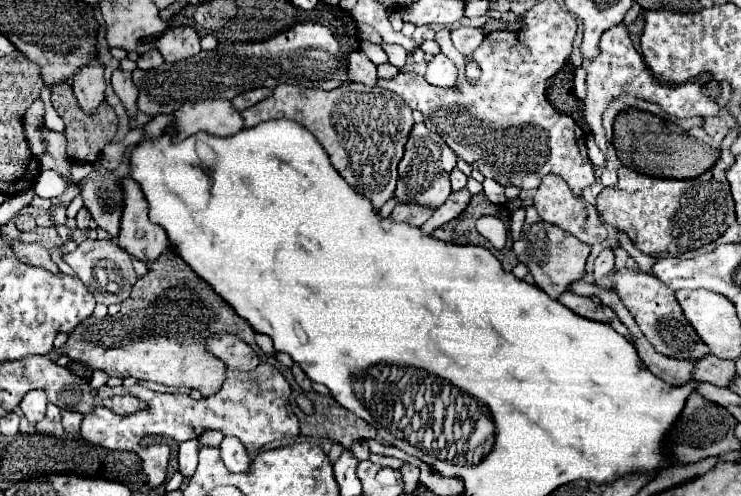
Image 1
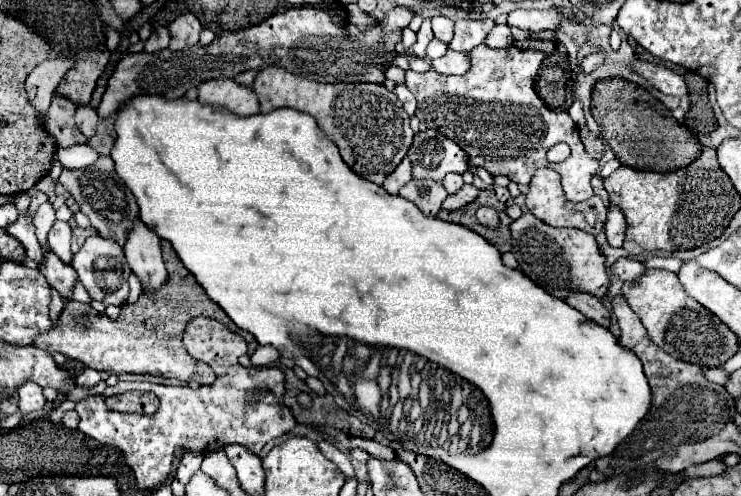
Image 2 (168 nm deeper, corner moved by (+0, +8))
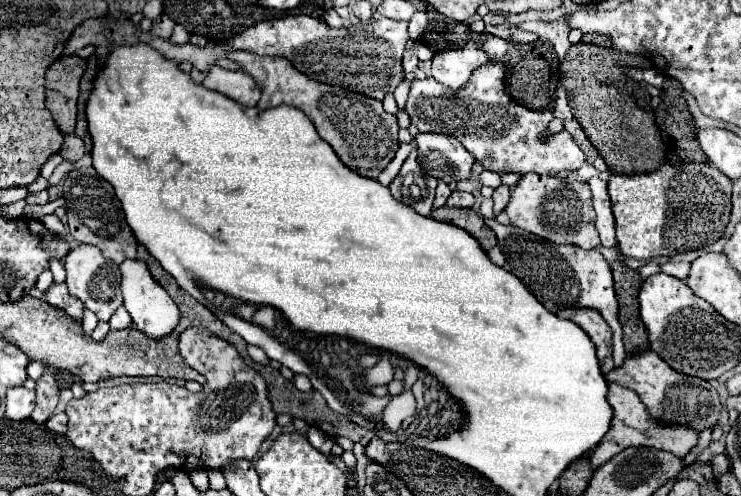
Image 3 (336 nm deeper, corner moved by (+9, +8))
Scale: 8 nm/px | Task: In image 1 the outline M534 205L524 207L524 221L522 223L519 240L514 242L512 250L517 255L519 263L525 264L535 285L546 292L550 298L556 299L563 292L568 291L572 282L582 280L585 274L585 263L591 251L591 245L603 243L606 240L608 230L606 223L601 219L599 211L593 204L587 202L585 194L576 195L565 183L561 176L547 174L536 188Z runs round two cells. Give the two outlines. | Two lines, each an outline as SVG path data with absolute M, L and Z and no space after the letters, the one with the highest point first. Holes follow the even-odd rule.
M547 174L541 181L541 185L536 188L534 195L534 207L541 219L566 230L588 245L603 243L606 240L608 230L606 230L606 223L601 219L599 211L593 204L587 202L585 194L576 195L561 176Z
M534 205L523 207L524 221L521 234L519 240L513 243L512 250L517 255L519 263L525 264L528 268L535 285L541 288L542 292L546 292L550 298L556 299L560 294L568 291L572 282L583 279L591 245L585 244L566 230L541 219Z

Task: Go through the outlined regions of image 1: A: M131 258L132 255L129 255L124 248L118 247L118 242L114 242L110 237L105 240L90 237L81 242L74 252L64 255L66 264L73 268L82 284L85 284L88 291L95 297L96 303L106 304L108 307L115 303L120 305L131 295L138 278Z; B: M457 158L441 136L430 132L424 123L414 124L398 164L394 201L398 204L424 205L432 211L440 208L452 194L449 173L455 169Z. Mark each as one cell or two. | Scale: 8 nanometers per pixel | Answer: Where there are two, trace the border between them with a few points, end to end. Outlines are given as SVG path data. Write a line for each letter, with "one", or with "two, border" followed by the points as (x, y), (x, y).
A: one
B: one

